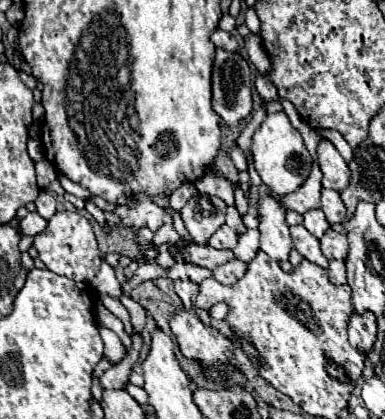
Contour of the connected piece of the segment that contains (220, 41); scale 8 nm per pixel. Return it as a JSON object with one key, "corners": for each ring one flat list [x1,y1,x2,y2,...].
{"corners":[[217,29,217,31,211,35,211,41,215,43,215,47,221,47,221,49,225,49,225,51,235,51,235,49,237,49,237,39,235,39,235,35,231,35,231,33,227,33,227,31,221,31,221,29]]}

